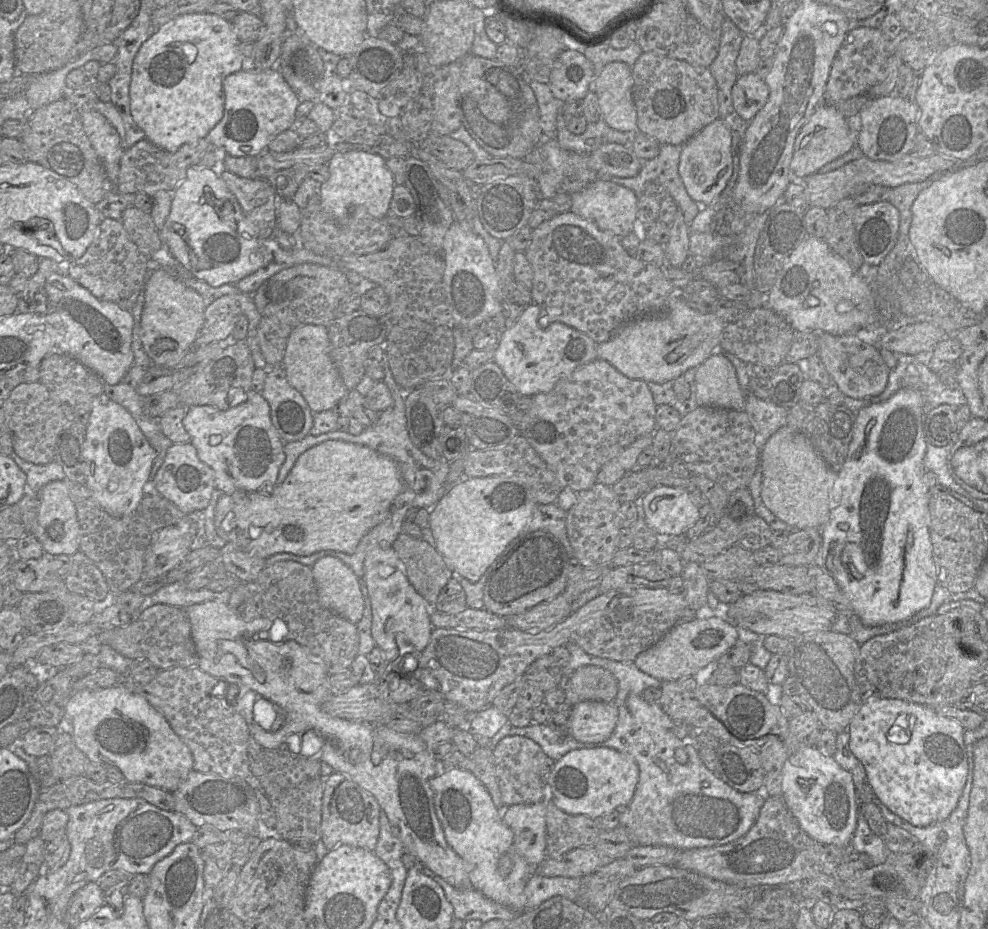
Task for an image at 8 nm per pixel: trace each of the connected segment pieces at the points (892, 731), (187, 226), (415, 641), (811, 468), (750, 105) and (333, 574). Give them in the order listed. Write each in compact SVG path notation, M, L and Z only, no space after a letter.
M869 698L856 712L847 731L850 748L865 768L867 783L892 813L918 827L949 817L957 806L967 776L965 729L960 723L939 715L928 706L899 699Z
M188 167L185 178L173 192L171 209L159 234L169 253L196 278L212 287L236 284L262 266L258 250L262 240L246 233L246 221L236 197L212 168Z
M374 547L368 552L364 562L364 581L372 608L371 634L376 647L382 650L387 662L394 661L400 656L396 642L398 635L412 645L413 652L422 652L428 645L434 629L431 623L431 608L409 582L404 564L393 547Z
M788 425L765 443L759 466L762 471L761 499L765 506L794 530L821 529L829 518L830 492L837 473L818 454L810 440Z
M755 73L741 75L733 85L732 104L737 114L746 122L751 121L768 100L769 90Z
M335 556L320 558L311 569L320 605L357 624L364 613L364 599L355 573Z

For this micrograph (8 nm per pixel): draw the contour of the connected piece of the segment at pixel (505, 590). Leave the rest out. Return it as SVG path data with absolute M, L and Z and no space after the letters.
M523 530L491 566L483 591L484 609L507 618L561 595L568 582L567 563L567 553L553 534L545 530Z

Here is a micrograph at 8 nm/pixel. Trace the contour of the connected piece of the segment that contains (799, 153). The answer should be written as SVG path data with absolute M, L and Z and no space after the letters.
M822 103L797 135L789 165L790 182L804 184L805 177L818 172L824 165L844 155L854 146L855 134L849 129L847 119L835 106Z

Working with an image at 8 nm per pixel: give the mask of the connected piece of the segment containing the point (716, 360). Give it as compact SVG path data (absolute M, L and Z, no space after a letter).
M722 351L697 367L694 382L698 406L744 410L743 390L735 368Z

